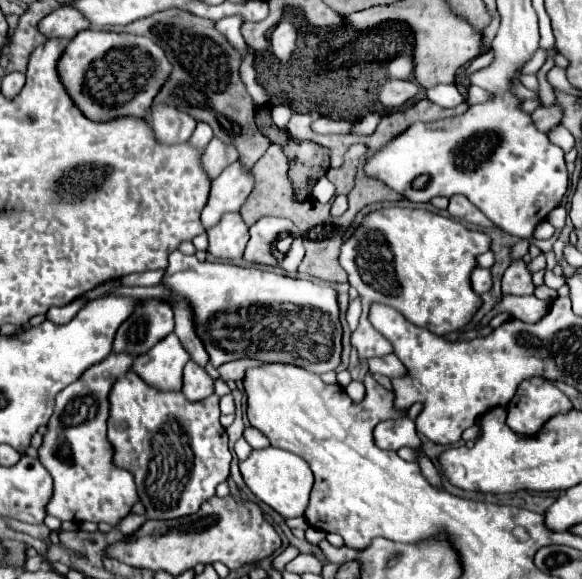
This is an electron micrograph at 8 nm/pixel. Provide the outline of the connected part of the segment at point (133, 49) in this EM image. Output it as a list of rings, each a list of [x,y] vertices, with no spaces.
[[[102,30],[78,32],[58,60],[60,82],[70,94],[76,108],[94,122],[108,122],[114,118],[142,118],[146,116],[154,94],[170,74],[166,54],[150,38],[132,34],[114,34]]]

